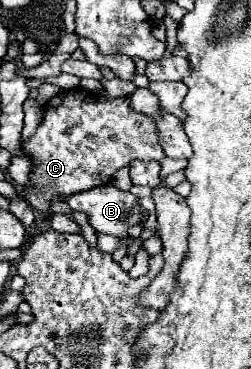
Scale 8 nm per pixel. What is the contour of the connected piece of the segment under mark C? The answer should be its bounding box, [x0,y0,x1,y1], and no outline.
[19,88,163,220]

